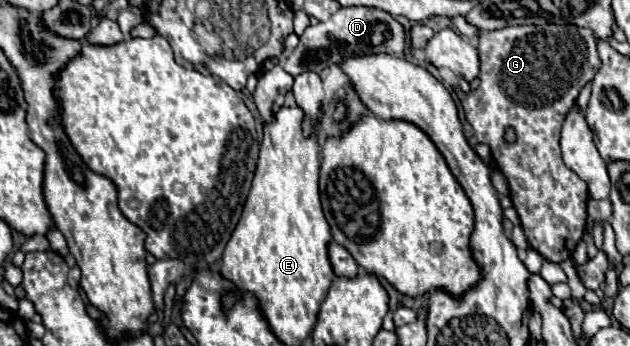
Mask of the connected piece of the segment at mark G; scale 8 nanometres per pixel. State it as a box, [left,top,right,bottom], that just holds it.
[458,25,600,263]

